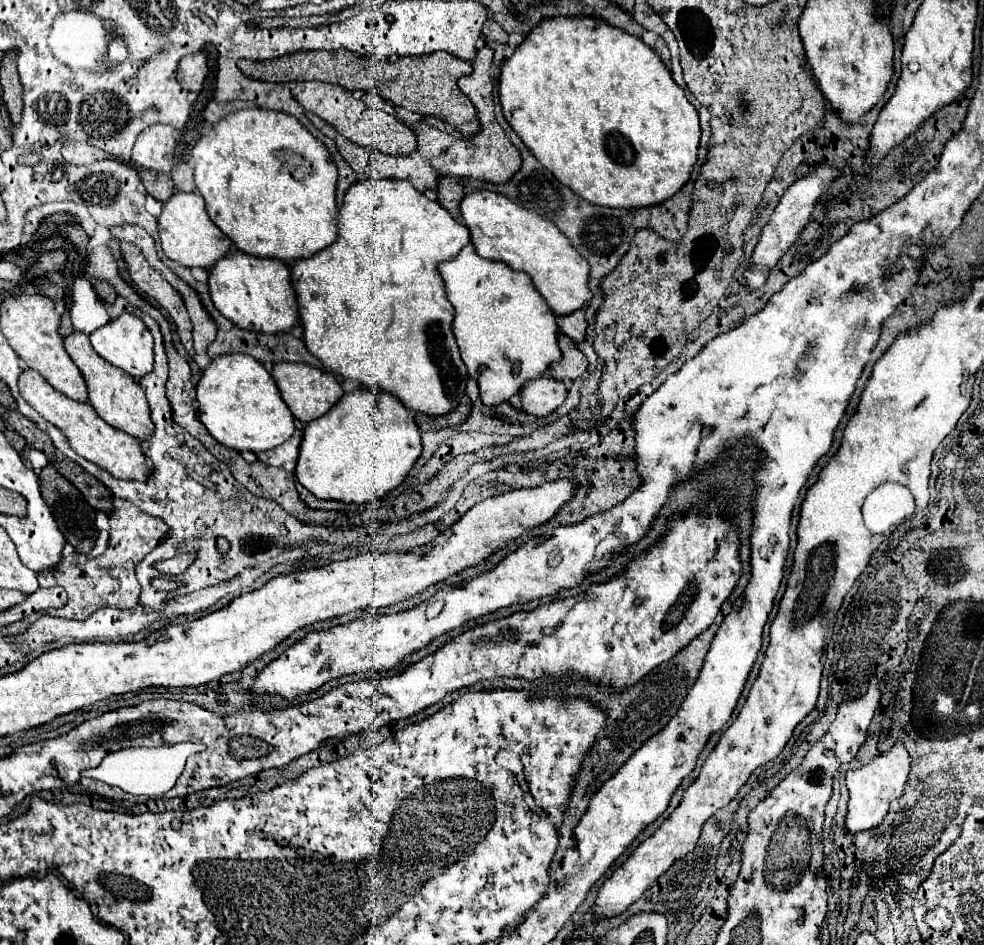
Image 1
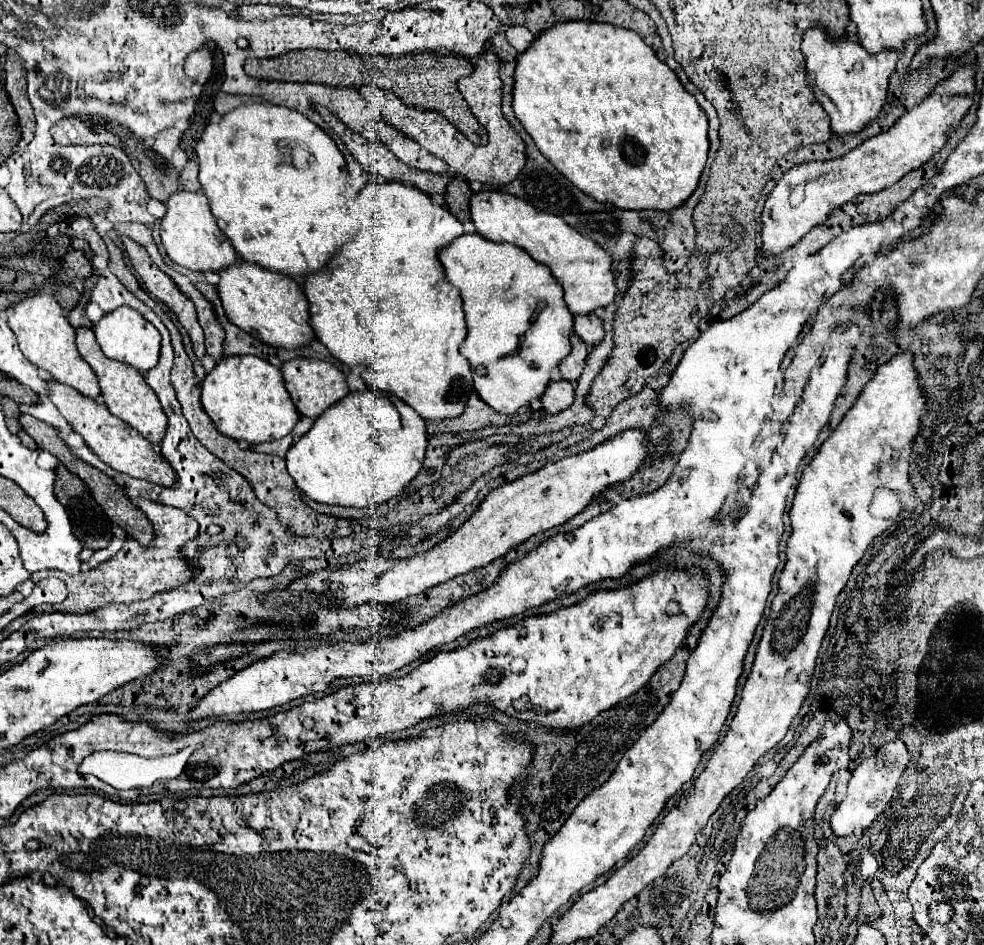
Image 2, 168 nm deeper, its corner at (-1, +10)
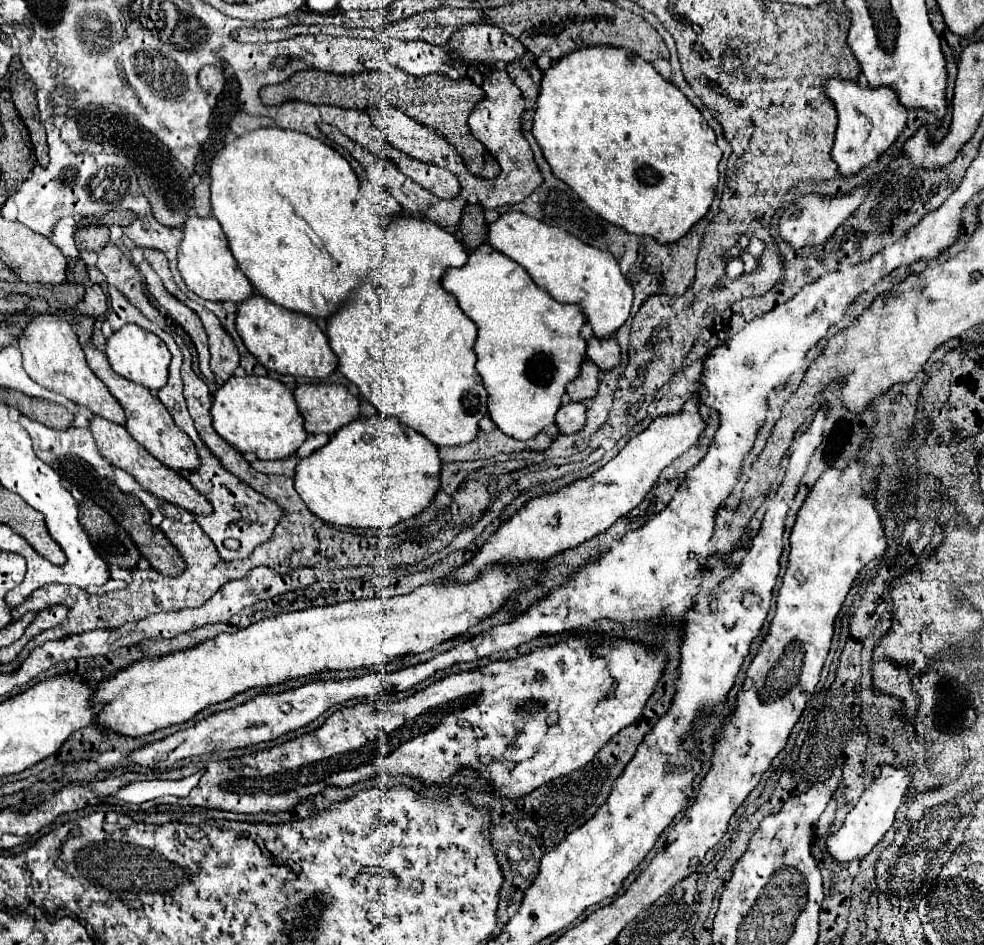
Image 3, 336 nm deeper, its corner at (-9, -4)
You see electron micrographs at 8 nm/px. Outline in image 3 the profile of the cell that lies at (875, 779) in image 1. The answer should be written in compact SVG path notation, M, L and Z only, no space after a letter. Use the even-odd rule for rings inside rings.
M882 765L880 777L876 777L868 785L868 789L862 793L862 797L854 805L854 809L846 815L844 825L834 835L828 837L828 841L826 841L828 853L836 861L852 861L852 859L866 857L872 851L872 847L884 837L884 833L892 827L896 809L902 803L902 797L908 789L908 783L910 783L910 773L906 769L892 767L892 765Z

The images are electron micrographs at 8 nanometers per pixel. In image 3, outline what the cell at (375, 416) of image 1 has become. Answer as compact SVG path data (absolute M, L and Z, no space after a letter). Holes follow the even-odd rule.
M374 415L358 417L356 421L340 427L324 447L300 459L296 465L294 487L308 509L326 523L386 529L418 515L428 507L432 495L436 495L440 487L440 469L442 463L436 445L424 439L424 435L404 427L398 419L388 419L388 415Z

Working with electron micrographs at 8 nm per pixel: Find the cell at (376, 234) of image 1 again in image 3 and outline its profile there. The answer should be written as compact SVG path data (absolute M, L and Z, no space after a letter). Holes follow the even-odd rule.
M398 213L398 215L394 215L392 219L390 219L390 223L388 223L388 227L386 227L386 233L384 233L384 249L382 249L382 255L380 255L380 267L378 269L374 269L372 273L372 277L374 274L378 279L366 279L360 287L356 287L352 293L350 293L350 297L346 299L346 303L342 303L342 307L334 313L334 315L330 315L328 317L328 321L326 321L326 335L328 335L328 339L330 339L330 347L332 347L332 351L336 353L336 357L338 357L338 371L344 375L344 377L348 377L352 383L356 383L358 385L358 389L360 389L360 395L362 397L366 397L370 403L374 403L376 405L376 409L378 411L382 411L384 415L388 415L388 417L396 417L396 419L400 419L400 423L404 423L404 425L408 425L408 427L412 427L412 429L416 429L418 433L422 433L428 441L432 441L434 445L446 445L446 447L452 447L452 445L462 445L462 443L468 443L468 441L472 441L474 437L476 437L476 433L478 433L478 421L486 415L486 389L484 389L484 385L482 385L482 379L480 379L480 375L478 375L478 371L476 371L476 355L474 355L474 351L472 351L472 347L474 347L474 341L476 341L476 325L472 323L472 319L468 319L466 315L464 315L464 311L460 309L460 305L458 305L458 301L456 301L456 297L454 295L450 295L442 285L440 285L440 279L442 279L442 273L448 269L448 267L460 267L460 265L464 265L466 261L468 261L468 253L466 253L466 249L464 249L464 245L454 237L454 235L450 235L444 227L440 227L440 225L436 225L434 221L430 221L430 219L416 219L416 217L410 217L410 215L402 215L402 213Z

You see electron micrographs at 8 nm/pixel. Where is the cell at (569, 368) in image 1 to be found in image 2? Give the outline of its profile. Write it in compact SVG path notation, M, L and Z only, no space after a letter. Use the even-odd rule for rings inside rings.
M574 333L570 335L570 343L572 343L572 351L570 351L568 357L564 357L564 361L560 361L558 367L560 367L562 379L568 379L570 383L576 383L578 377L582 375L582 371L584 371L584 361L586 361L586 355L588 355L588 347Z

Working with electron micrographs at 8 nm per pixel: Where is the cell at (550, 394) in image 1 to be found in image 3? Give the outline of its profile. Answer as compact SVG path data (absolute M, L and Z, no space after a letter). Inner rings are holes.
M570 401L568 405L562 405L556 413L556 425L558 425L560 433L566 433L566 435L580 431L580 427L584 425L584 419L586 419L584 403Z

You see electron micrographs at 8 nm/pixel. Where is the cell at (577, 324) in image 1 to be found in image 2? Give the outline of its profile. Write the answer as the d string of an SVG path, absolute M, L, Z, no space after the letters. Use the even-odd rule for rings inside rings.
M594 313L574 317L574 333L590 347L596 347L604 339L602 321Z

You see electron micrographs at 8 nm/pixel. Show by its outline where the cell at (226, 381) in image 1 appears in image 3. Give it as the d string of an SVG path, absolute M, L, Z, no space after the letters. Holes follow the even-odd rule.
M244 375L230 377L216 393L212 403L212 425L218 435L240 453L252 451L258 459L284 459L298 451L306 439L302 415L292 391L270 377Z

